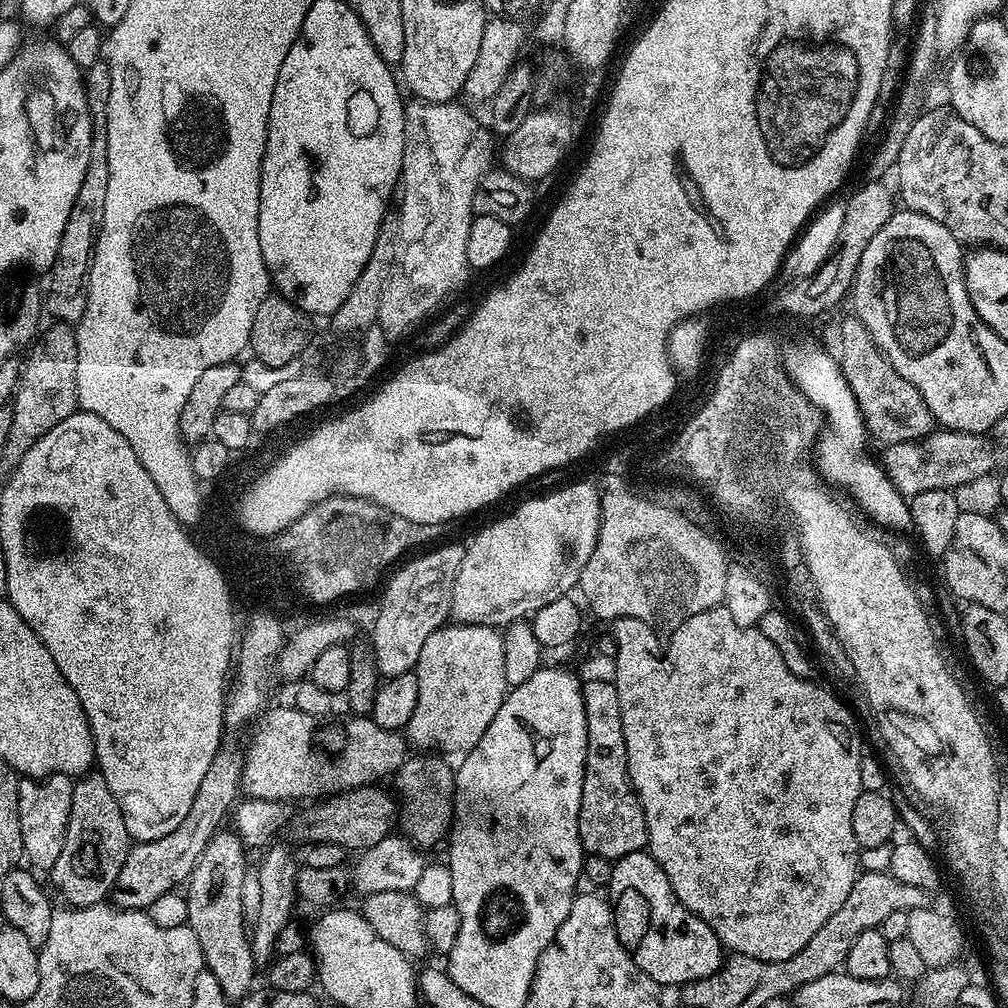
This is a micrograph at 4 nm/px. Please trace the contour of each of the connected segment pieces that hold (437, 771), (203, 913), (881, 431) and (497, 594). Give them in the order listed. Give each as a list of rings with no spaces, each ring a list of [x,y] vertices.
[[[436,754],[413,755],[405,760],[394,774],[392,782],[398,792],[400,813],[398,822],[402,824],[403,835],[417,847],[434,845],[443,835],[447,835],[454,816],[455,769]]]
[[[217,830],[208,840],[208,845],[202,850],[198,862],[186,881],[186,903],[188,906],[188,927],[194,930],[198,942],[202,946],[204,963],[207,971],[218,978],[218,986],[222,986],[222,994],[230,1002],[239,1002],[253,991],[252,979],[256,976],[258,966],[252,958],[250,936],[246,931],[246,916],[244,920],[244,852],[245,845],[235,831]]]
[[[848,314],[841,322],[836,348],[840,351],[838,361],[841,372],[854,392],[867,435],[872,440],[881,440],[881,445],[884,446],[921,440],[937,427],[936,420],[930,414],[930,406],[926,406],[922,394],[918,394],[918,390],[910,386],[910,382],[906,382],[906,378],[902,378],[902,374],[894,370],[894,366],[890,366],[888,359],[878,350],[866,328],[854,314]]]
[[[580,480],[568,484],[558,490],[554,490],[542,496],[536,496],[524,501],[518,505],[512,512],[506,516],[486,525],[482,530],[473,536],[470,544],[465,545],[463,560],[459,566],[457,577],[454,578],[452,597],[449,602],[449,613],[451,619],[460,624],[486,625],[495,628],[504,628],[509,624],[517,623],[527,616],[535,615],[543,611],[544,607],[556,600],[567,597],[568,592],[577,587],[582,570],[585,569],[586,562],[594,552],[594,546],[597,545],[597,538],[600,532],[600,514],[601,504],[599,499],[599,487],[596,487],[588,480]]]

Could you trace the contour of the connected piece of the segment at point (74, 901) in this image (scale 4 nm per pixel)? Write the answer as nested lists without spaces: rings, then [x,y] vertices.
[[[90,772],[79,777],[73,783],[66,839],[57,861],[48,870],[53,886],[63,899],[61,901],[73,908],[88,908],[101,903],[111,893],[131,845],[124,812],[106,786],[104,776]]]

